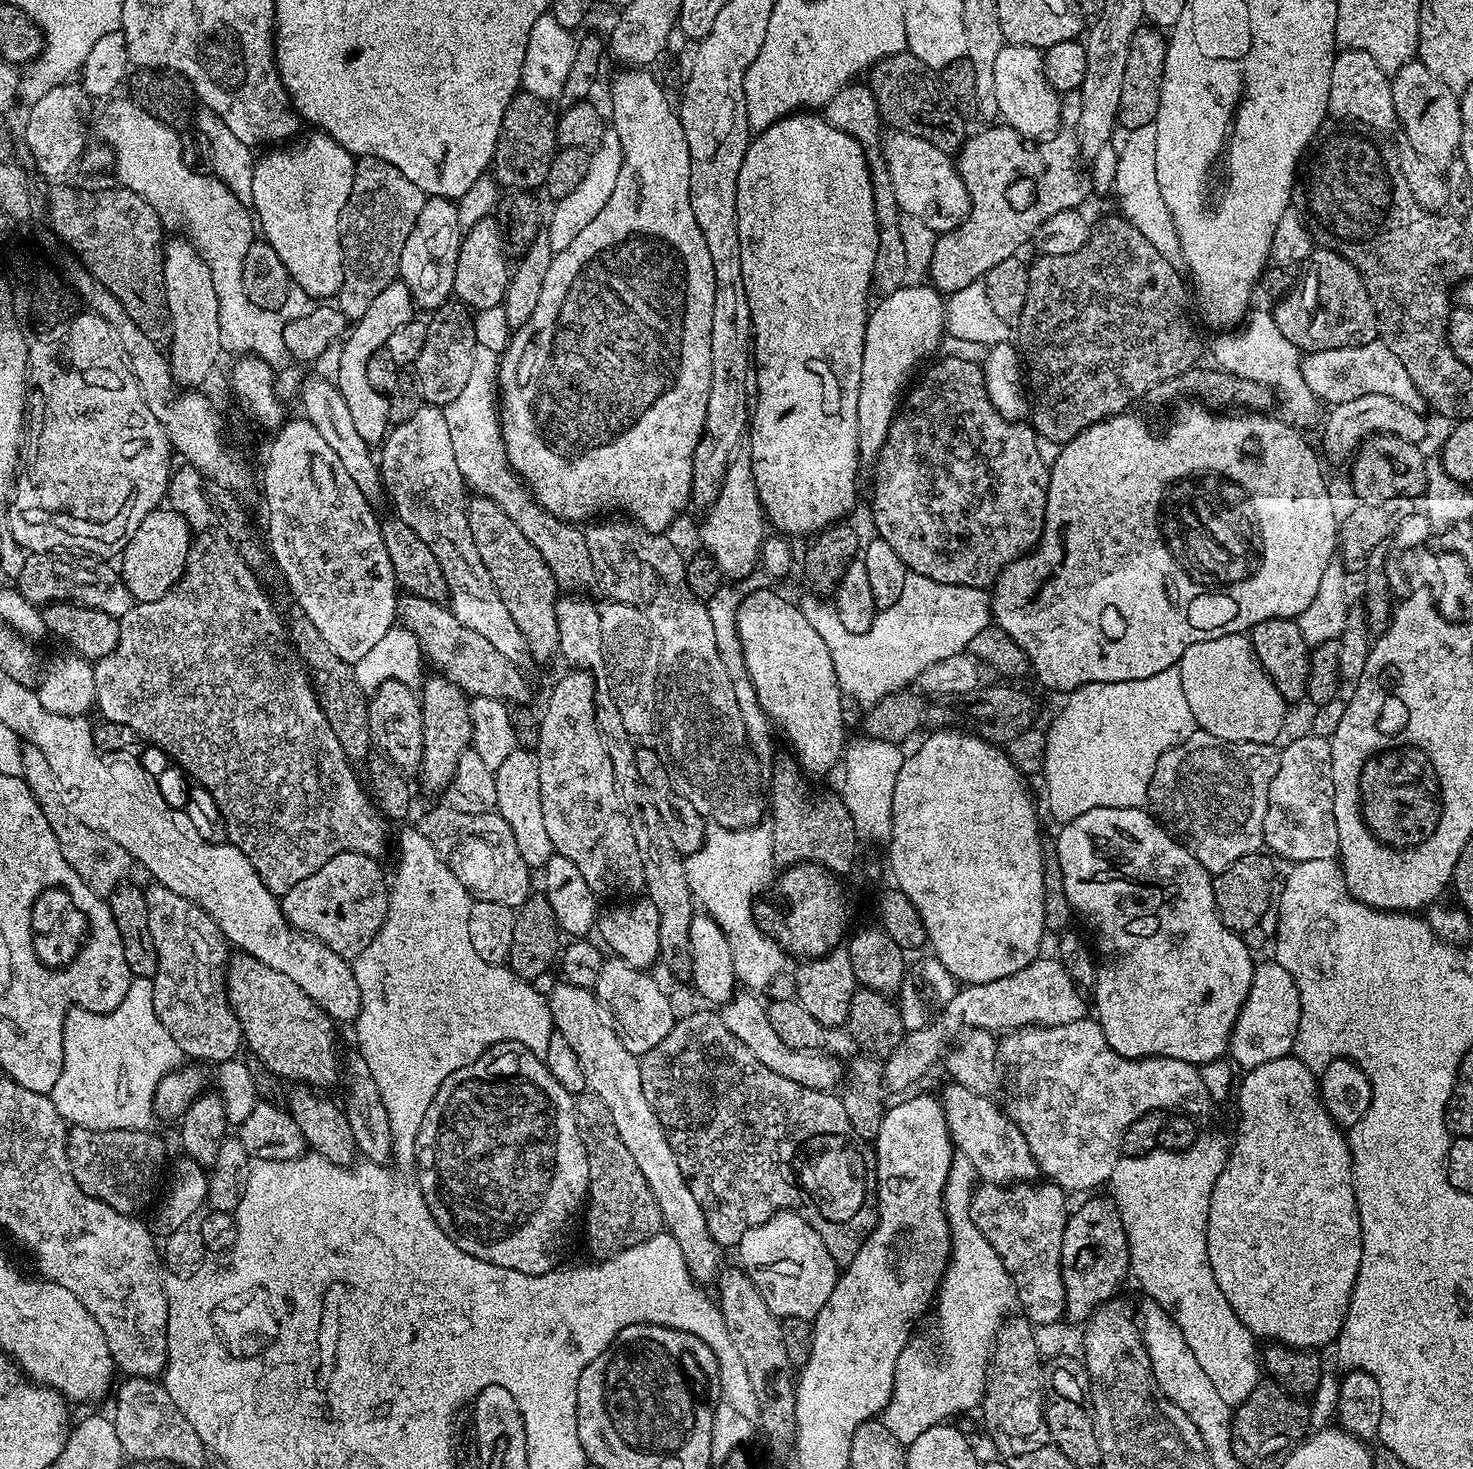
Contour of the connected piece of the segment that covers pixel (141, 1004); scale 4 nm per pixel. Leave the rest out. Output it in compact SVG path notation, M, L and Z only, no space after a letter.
M151 976L132 979L126 998L109 1012L69 1008L62 1026L62 1050L62 1072L52 1087L52 1101L69 1125L90 1130L149 1131L158 1082L182 1064L179 1046L154 1014Z

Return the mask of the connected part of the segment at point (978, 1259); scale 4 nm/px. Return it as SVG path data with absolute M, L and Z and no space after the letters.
M953 1151L950 1174L944 1187L944 1213L952 1231L952 1258L948 1261L943 1280L940 1281L938 1299L934 1304L934 1313L937 1316L936 1344L923 1344L919 1338L908 1341L902 1354L898 1354L898 1366L894 1366L894 1390L882 1413L886 1430L890 1430L890 1434L894 1434L894 1438L898 1438L898 1442L905 1446L912 1444L914 1438L919 1438L925 1430L951 1421L951 1416L960 1416L971 1408L979 1409L983 1405L984 1391L988 1385L988 1359L992 1357L996 1335L1001 1324L1017 1307L1016 1287L1012 1285L1006 1266L1002 1266L1002 1258L996 1253L994 1246L986 1242L982 1230L974 1226L970 1202L977 1187L978 1177L974 1166L970 1166L970 1158L966 1158L966 1154Z

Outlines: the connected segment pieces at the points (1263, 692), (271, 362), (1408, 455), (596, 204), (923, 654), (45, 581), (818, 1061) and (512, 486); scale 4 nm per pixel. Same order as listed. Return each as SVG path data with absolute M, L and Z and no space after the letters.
M1247 635L1223 636L1210 638L1206 642L1194 642L1186 650L1186 654L1182 654L1178 667L1186 703L1190 705L1199 731L1214 734L1214 738L1222 738L1226 742L1271 744L1279 741L1280 731L1284 728L1286 701L1282 694L1278 694L1274 682L1270 682L1270 678L1262 670L1258 658L1252 652L1252 641Z
M124 98L121 102L120 108L112 108L109 112L104 112L100 116L100 136L103 143L112 152L112 158L114 161L114 173L116 172L115 183L122 188L129 188L134 190L134 194L138 194L142 198L146 198L150 202L150 206L154 206L154 210L161 216L165 225L171 226L171 224L181 224L184 227L183 235L196 247L196 252L206 262L206 266L210 270L210 274L214 280L214 294L218 294L218 326L220 327L220 347L225 353L228 352L240 352L236 354L247 354L250 356L256 356L262 362L266 362L272 369L281 370L287 364L290 364L290 357L286 350L286 342L284 341L284 325L286 323L286 316L283 311L271 312L270 310L262 310L258 306L254 306L250 302L250 298L246 298L246 290L242 286L242 262L246 262L246 250L250 250L252 243L258 239L258 228L254 223L253 213L250 208L244 205L234 196L234 194L228 189L219 177L209 174L207 171L195 172L190 165L184 161L184 152L180 149L180 136L181 133L177 129L166 126L162 122L158 122L158 118L154 118L150 114L146 114L146 110L142 110L137 104L132 103L131 99Z
M1377 434L1369 436L1354 453L1351 461L1352 467L1352 488L1356 491L1356 500L1362 504L1373 504L1382 502L1386 498L1398 498L1399 496L1419 497L1426 486L1426 470L1429 465L1424 461L1424 456L1420 453L1419 443L1403 440L1397 436L1386 436Z
M605 134L599 146L591 149L586 178L582 178L582 182L578 182L578 186L574 186L574 190L570 190L566 198L555 201L553 208L556 209L553 210L549 220L547 217L546 240L548 236L548 244L552 247L553 253L566 250L566 246L570 246L574 238L578 238L578 233L586 230L586 226L590 226L590 222L598 218L602 206L610 202L610 194L614 194L614 186L618 182L618 170L622 170L623 157L622 142L615 134Z
M915 574L906 578L906 586L894 606L877 611L866 634L850 634L827 599L807 595L798 600L798 606L806 614L806 622L826 642L826 650L830 650L841 693L863 706L877 704L892 692L907 689L926 666L965 651L970 638L989 628L992 620L992 604L985 589L934 582L934 578Z
M34 552L24 557L24 565L15 573L15 587L19 588L22 598L31 604L43 606L58 600L71 600L85 604L94 610L102 610L117 618L126 614L133 606L132 595L121 578L119 571L111 563L100 558L80 558L67 560L60 552Z
M748 990L737 991L732 999L719 1009L722 1022L726 1022L726 1030L730 1030L734 1038L739 1038L746 1050L750 1050L750 1054L754 1054L754 1058L762 1062L762 1066L774 1070L774 1074L782 1074L782 1078L790 1078L790 1082L810 1086L819 1092L835 1089L835 1084L845 1079L845 1065L839 1064L834 1057L827 1056L824 1050L791 1049L784 1045L770 1024L765 1001L760 1001L756 996L759 995Z
M477 362L459 395L443 407L458 470L464 476L465 485L475 495L490 498L490 502L506 510L506 515L515 522L518 530L529 539L538 554L542 555L543 561L550 566L559 587L584 590L580 588L595 583L595 572L583 531L573 523L560 521L541 504L536 503L520 477L508 466L504 453L504 435L500 432L498 394L494 389L497 380L498 368L495 363Z

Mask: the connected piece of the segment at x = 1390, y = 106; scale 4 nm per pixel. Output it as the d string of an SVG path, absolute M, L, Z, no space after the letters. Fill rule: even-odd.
M1344 48L1336 53L1334 70L1330 70L1328 110L1335 119L1363 126L1376 134L1395 129L1398 124L1389 73L1383 72L1370 54L1357 48Z

